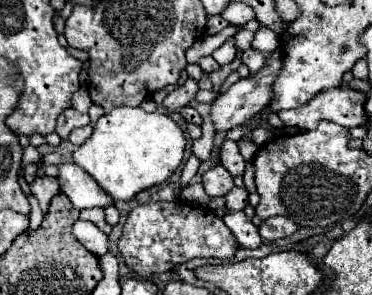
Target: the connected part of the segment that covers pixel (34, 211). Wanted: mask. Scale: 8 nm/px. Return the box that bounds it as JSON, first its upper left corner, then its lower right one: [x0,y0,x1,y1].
[27,195,44,232]

